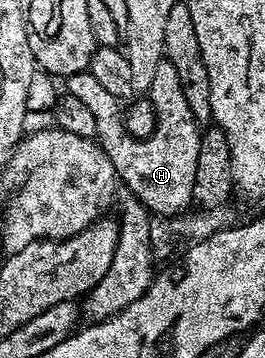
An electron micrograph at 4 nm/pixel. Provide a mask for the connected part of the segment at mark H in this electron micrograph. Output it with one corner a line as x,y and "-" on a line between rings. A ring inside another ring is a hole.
167,60
161,62
155,71
155,80
151,80
147,96
151,104
155,104
157,123
153,135
142,142
135,140
125,130
122,103
111,96
111,92
106,92
93,74
71,74
67,82
68,94
76,96
95,115
96,141
103,152
107,152
111,164
117,170
118,179
124,185
125,182
129,185
133,193
130,195
153,216
176,216
188,211
193,202
195,164
199,164
199,144
203,130
191,112
191,104
187,104
187,96
183,96
183,84
179,84
179,72
175,72
175,64

